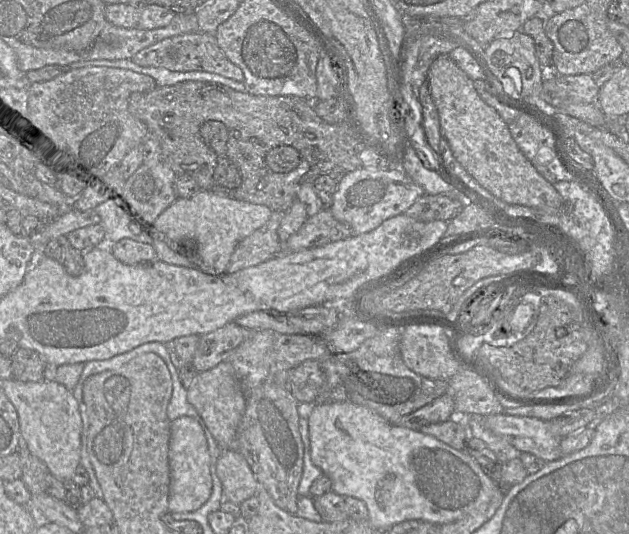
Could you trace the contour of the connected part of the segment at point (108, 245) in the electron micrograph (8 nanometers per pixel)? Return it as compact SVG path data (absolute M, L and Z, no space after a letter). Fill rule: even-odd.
M121 196L106 200L94 211L105 231L103 240L97 245L98 249L109 252L115 243L125 238L152 245L149 227L135 219Z

